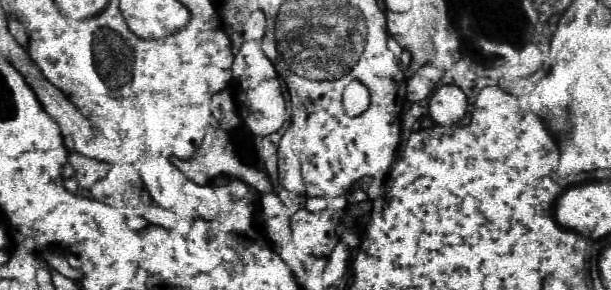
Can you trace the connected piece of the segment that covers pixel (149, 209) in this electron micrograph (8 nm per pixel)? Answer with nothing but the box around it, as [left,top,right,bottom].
[142,206,178,228]

